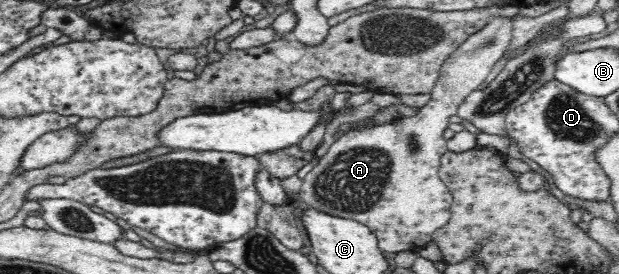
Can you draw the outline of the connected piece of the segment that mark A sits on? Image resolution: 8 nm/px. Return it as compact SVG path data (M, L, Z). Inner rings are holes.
M494 16L484 29L470 35L458 49L454 49L454 53L440 67L440 78L431 91L430 100L416 115L356 128L336 139L303 178L299 191L301 201L322 213L363 223L377 237L382 251L400 253L410 248L417 250L431 241L433 233L449 222L453 202L448 186L439 176L440 159L448 151L444 129L448 127L448 119L457 115L462 101L478 89L490 75L494 63L505 54L512 41L512 23L510 18Z

